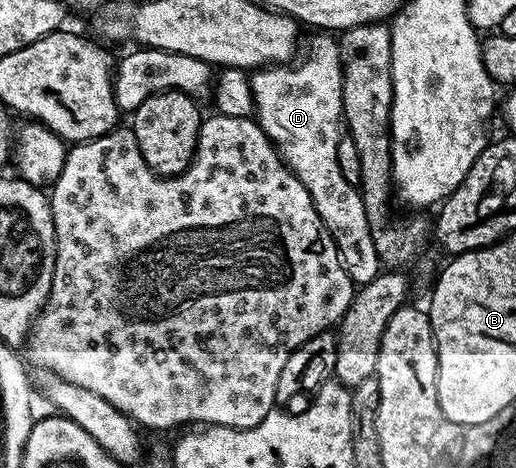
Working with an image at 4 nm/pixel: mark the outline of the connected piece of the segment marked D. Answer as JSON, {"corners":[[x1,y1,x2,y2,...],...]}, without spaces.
{"corners":[[317,31,312,35,313,42,310,43,309,54,305,58,302,56,296,63,270,65,256,70,252,74,249,90,253,93,253,108,257,124,273,142,282,161,296,175,299,183,307,187,315,203,315,211,319,211,323,223,333,237,333,242,337,244,341,262,345,264,349,278,354,286,360,287,371,283,371,279,380,275,383,271,383,262,381,256,375,251,375,239,371,235,367,211,363,207,361,190,343,177,336,158,336,147,343,134,344,114,341,47,338,38,332,32]]}

